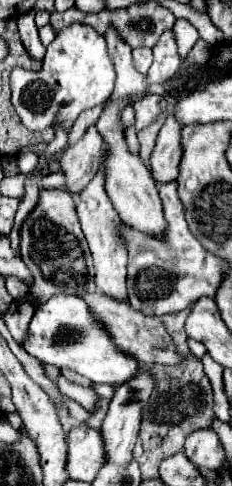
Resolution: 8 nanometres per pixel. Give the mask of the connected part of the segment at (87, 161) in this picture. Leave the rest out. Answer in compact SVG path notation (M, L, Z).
M90 125L76 145L64 151L60 161L62 171L66 173L66 189L70 193L80 193L96 175L102 157L102 135L96 125Z

